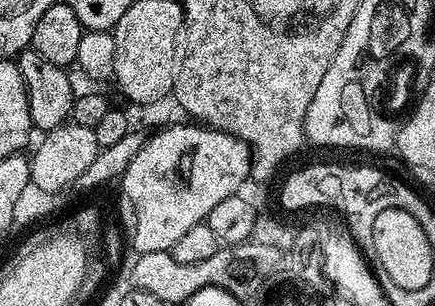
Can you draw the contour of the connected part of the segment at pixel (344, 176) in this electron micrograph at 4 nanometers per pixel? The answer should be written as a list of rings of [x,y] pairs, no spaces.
[[[314,163],[292,172],[280,187],[280,203],[288,211],[298,211],[306,207],[336,208],[348,217],[348,226],[352,227],[353,233],[358,238],[358,250],[365,256],[367,261],[377,260],[374,256],[373,239],[370,239],[370,219],[376,219],[377,213],[383,208],[392,206],[390,203],[390,191],[386,187],[403,187],[406,181],[400,177],[386,175],[376,167],[350,167],[348,165],[336,165],[334,163]]]

